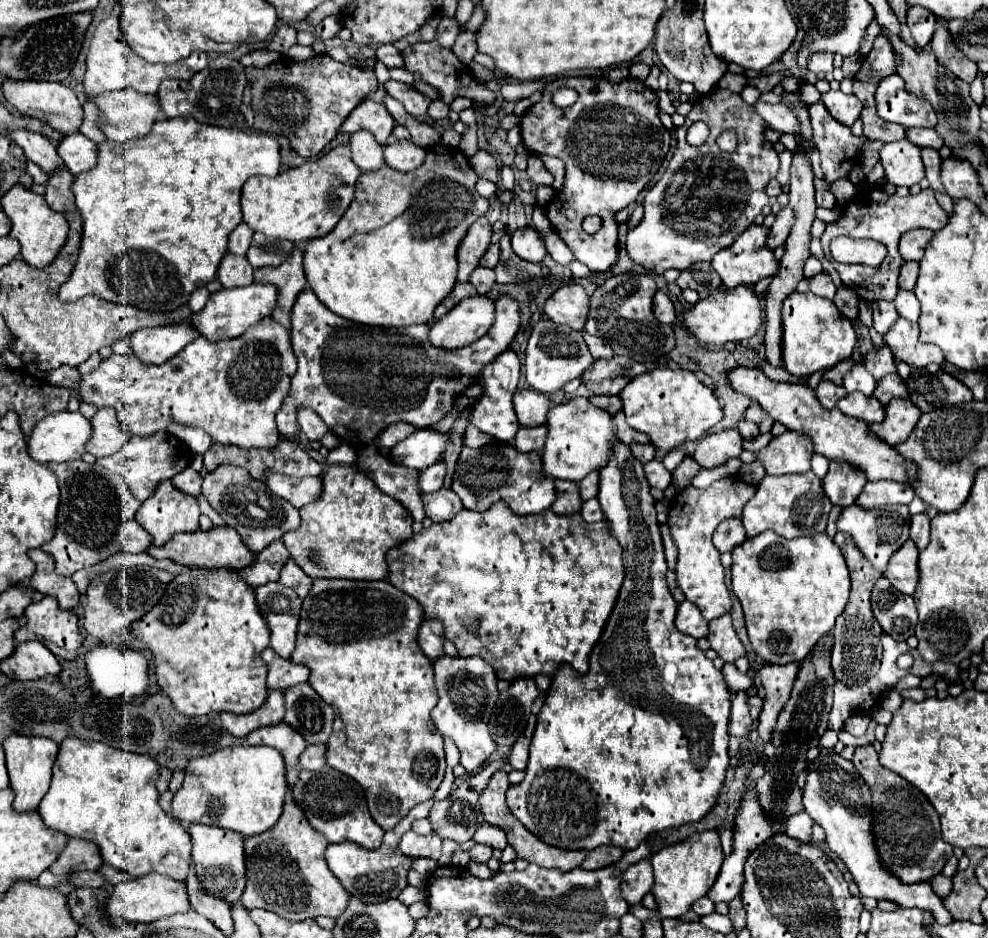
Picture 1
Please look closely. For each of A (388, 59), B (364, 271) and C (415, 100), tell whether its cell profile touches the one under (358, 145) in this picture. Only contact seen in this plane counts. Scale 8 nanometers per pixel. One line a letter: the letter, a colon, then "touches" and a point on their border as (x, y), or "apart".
A: apart
B: touches (373, 171)
C: apart

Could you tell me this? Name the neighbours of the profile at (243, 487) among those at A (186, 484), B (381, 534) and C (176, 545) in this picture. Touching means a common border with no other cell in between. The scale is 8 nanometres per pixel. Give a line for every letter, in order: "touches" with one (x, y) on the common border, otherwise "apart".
A: touches (202, 482)
B: touches (296, 528)
C: touches (241, 538)

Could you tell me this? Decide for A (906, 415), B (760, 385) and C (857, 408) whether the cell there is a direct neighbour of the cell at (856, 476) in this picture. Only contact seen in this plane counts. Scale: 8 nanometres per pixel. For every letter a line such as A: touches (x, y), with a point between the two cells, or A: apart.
A: apart
B: touches (854, 465)
C: apart

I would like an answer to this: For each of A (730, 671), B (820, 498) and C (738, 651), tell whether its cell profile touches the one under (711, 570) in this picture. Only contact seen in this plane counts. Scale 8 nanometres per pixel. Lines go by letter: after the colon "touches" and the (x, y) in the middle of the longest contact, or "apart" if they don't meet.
A: apart
B: touches (749, 500)
C: touches (719, 616)

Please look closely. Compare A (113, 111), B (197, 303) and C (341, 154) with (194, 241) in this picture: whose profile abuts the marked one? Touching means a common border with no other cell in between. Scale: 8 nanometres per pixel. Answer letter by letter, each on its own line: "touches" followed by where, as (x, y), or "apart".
A: touches (134, 138)
B: touches (193, 290)
C: touches (245, 183)

